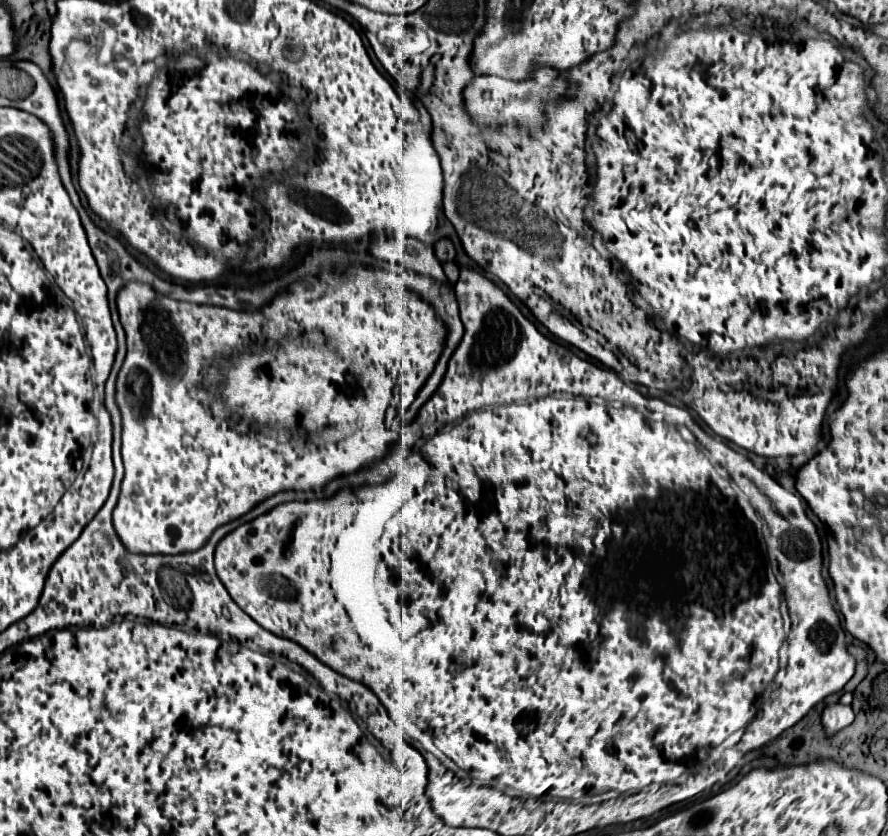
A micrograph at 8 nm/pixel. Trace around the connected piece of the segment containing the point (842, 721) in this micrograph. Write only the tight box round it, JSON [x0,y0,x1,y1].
[821,703,855,737]

